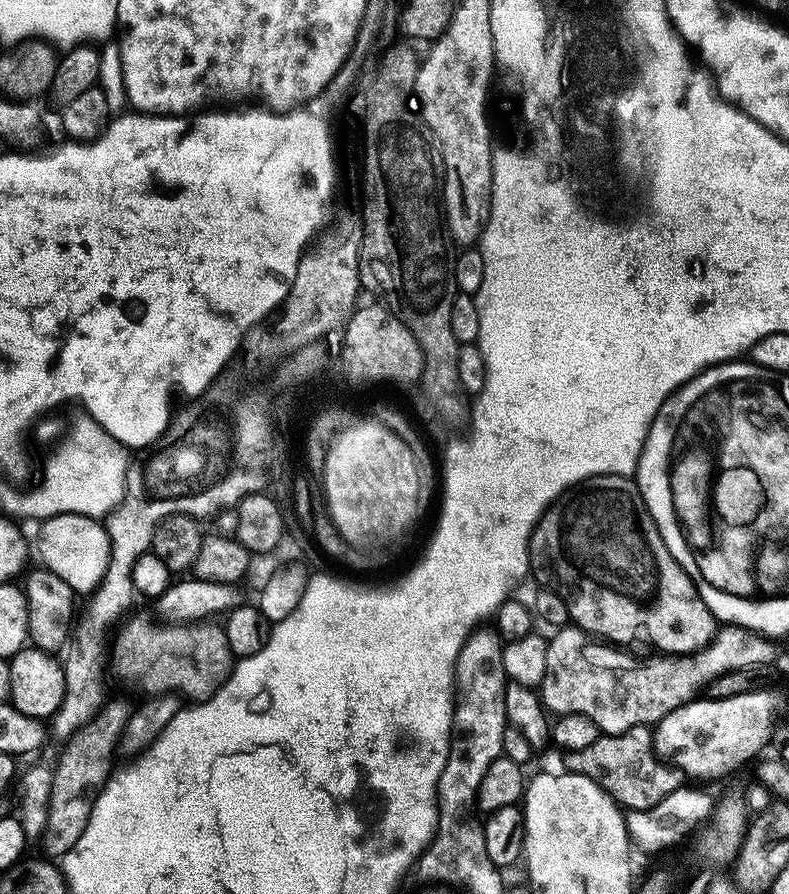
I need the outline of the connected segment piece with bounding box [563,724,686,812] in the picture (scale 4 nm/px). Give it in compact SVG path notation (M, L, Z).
M647 724L634 726L617 736L600 735L590 746L576 749L563 757L563 767L570 772L577 772L590 778L610 798L620 805L621 809L637 812L650 810L662 802L674 790L678 790L686 780L679 768L660 759L654 747L654 732Z

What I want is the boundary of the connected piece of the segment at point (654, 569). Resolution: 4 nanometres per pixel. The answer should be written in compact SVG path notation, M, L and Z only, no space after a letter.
M590 476L556 497L528 539L528 562L531 575L564 599L569 621L589 637L601 636L601 641L624 646L620 644L627 642L629 632L636 640L648 639L661 653L687 654L707 646L718 631L716 615L702 602L674 554L666 550L640 489L627 476Z

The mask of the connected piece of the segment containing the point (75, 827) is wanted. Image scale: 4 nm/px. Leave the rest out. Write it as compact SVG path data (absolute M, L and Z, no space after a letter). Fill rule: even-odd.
M112 698L96 713L95 718L82 725L63 745L64 753L51 769L52 785L42 835L45 857L63 858L74 846L74 842L82 838L82 830L86 830L86 822L90 818L97 796L100 795L100 789L107 784L108 777L114 771L112 755L120 744L120 735L129 724L130 708L122 701Z

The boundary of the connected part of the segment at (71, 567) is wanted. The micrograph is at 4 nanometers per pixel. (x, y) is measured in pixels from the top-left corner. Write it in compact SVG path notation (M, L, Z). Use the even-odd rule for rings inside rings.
M62 514L41 521L41 524L37 528L39 530L36 544L34 540L34 548L35 551L36 548L38 550L41 565L48 569L49 572L57 574L57 576L62 578L75 593L91 593L99 584L101 577L104 576L105 568L108 565L109 538L105 525L100 523L95 517L78 514Z

